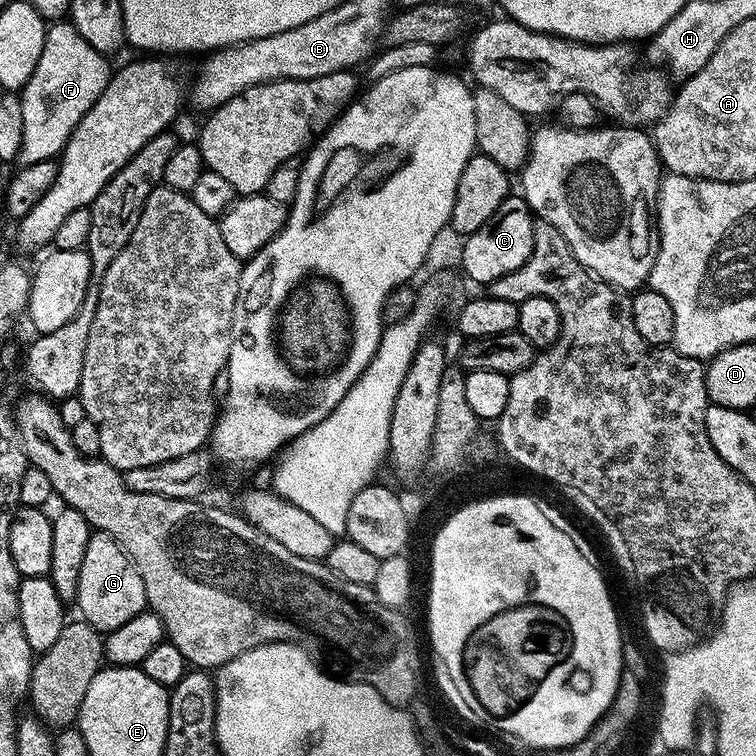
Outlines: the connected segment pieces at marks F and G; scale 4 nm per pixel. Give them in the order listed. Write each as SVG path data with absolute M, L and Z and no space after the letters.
M52 22L47 25L44 33L44 41L42 42L42 58L38 58L38 66L34 66L34 74L30 74L30 82L26 82L26 86L19 93L22 102L22 123L26 127L22 129L22 150L20 151L18 160L21 165L33 164L34 162L42 162L59 157L63 152L66 142L72 137L73 130L78 126L78 122L82 122L84 115L94 106L94 102L98 102L98 98L102 94L102 90L106 90L108 80L112 77L113 69L108 68L109 57L103 52L94 50L94 46L90 46L90 42L86 42L86 38L82 38L82 34L78 34L78 30L70 22Z
M93 531L90 542L86 542L86 555L82 561L82 570L78 573L78 590L74 601L75 607L80 607L79 615L90 626L97 628L101 634L113 632L122 622L130 622L139 612L145 611L148 599L146 586L142 586L142 578L138 570L130 562L130 558L105 532Z

